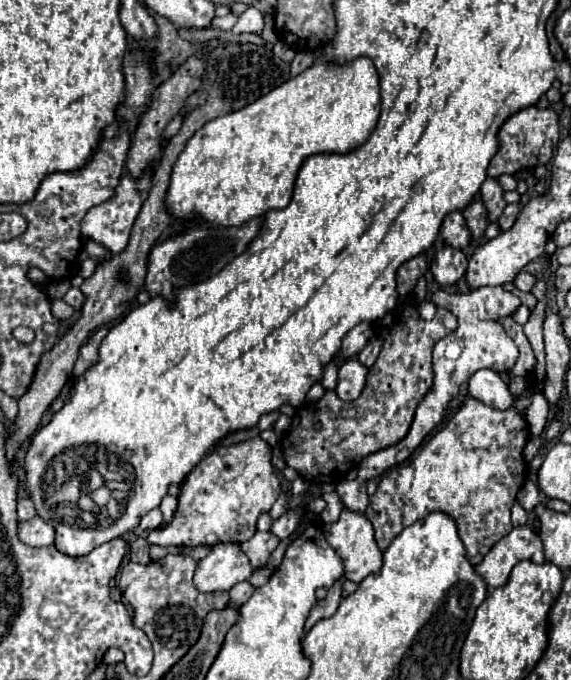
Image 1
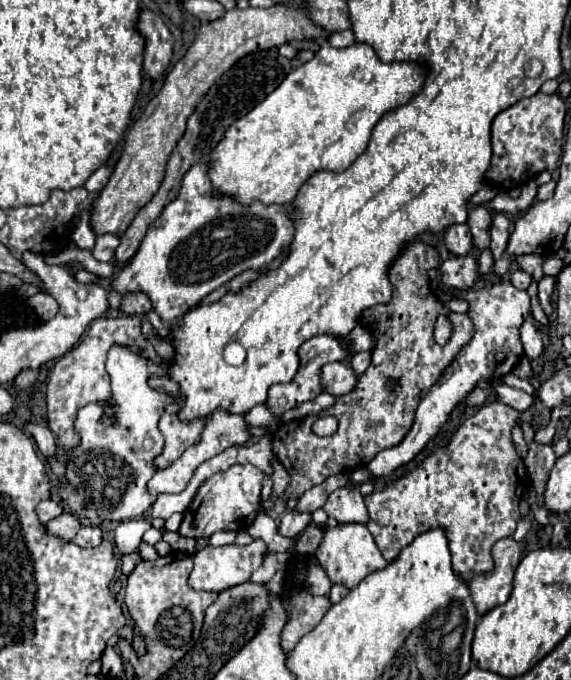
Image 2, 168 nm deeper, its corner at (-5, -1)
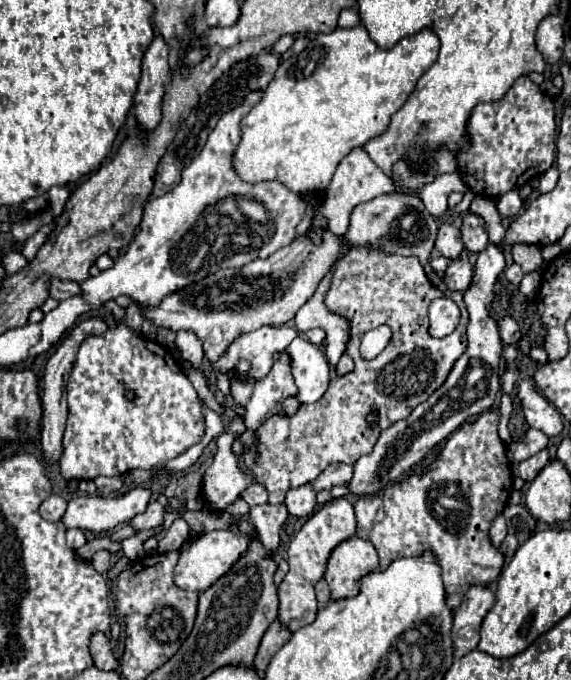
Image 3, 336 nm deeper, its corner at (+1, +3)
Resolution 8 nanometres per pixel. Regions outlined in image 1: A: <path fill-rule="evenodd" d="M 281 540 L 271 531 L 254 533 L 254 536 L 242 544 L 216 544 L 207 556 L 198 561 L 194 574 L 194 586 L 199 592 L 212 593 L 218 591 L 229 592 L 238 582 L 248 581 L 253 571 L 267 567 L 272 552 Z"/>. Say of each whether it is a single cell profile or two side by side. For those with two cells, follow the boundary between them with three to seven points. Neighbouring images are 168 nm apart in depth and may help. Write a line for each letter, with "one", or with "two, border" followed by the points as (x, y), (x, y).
A: two, border (240, 545), (241, 551), (247, 557), (253, 570)

